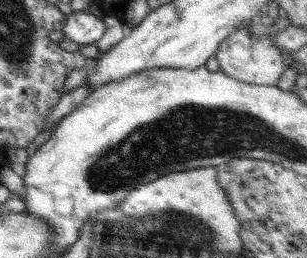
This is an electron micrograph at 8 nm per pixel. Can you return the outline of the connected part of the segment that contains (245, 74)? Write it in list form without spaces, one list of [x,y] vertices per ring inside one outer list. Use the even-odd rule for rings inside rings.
[[[255,23],[245,24],[231,32],[214,53],[221,66],[220,72],[233,79],[255,85],[276,85],[285,70],[284,58],[279,48],[273,44],[273,38],[253,38],[249,36],[249,29]]]

